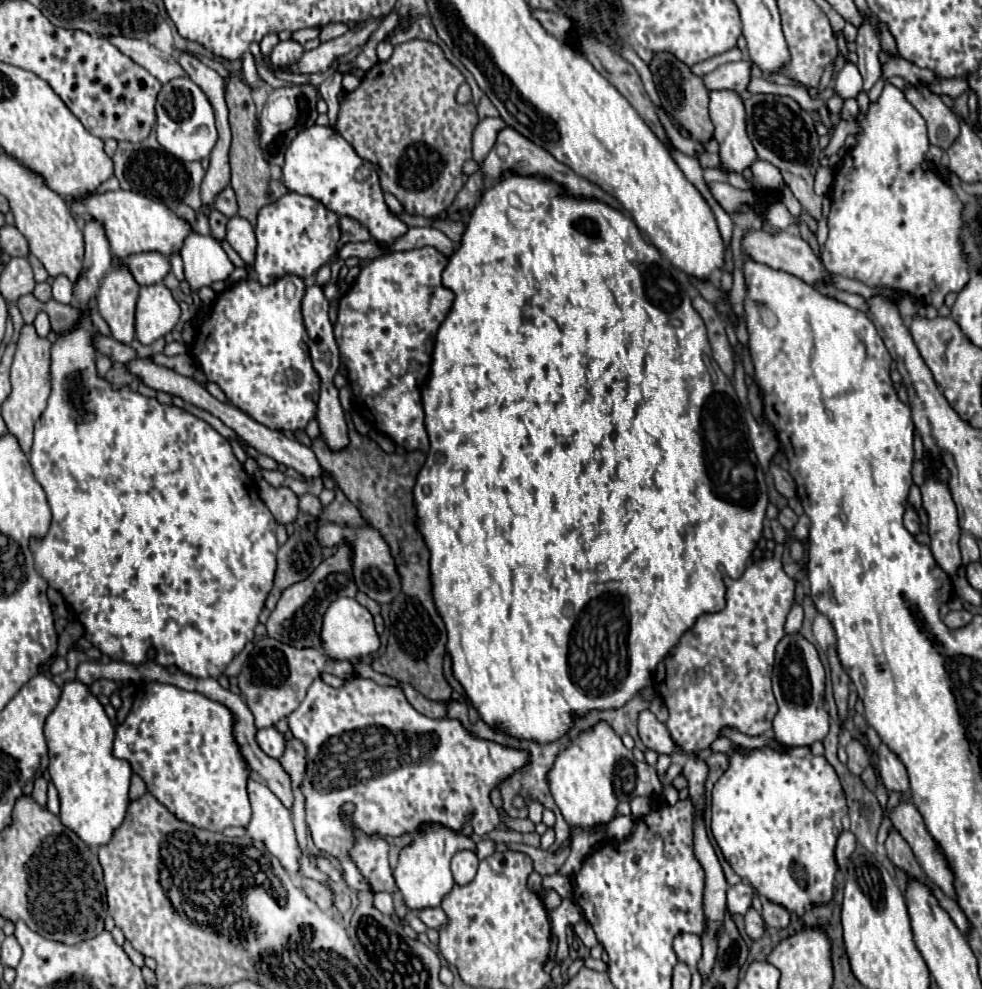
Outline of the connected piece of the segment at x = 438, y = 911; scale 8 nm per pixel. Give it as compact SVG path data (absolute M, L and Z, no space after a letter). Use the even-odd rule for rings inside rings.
M425 907L419 911L419 919L433 929L441 929L447 923L447 915L443 913L441 907Z

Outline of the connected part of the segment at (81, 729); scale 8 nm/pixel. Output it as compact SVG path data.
M65 681L61 687L61 699L57 707L49 713L45 721L45 737L49 747L49 775L55 783L61 799L61 821L65 827L75 831L89 847L99 847L109 843L113 831L123 823L127 803L129 803L129 779L131 779L131 765L125 759L117 759L113 755L113 739L115 729L99 703L99 699L89 691L89 687L81 681Z

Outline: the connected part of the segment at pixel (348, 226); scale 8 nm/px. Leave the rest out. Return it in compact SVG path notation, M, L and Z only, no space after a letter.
M339 217L339 229L341 229L341 243L371 239L369 231L361 223L357 223L355 219L349 219L349 217Z

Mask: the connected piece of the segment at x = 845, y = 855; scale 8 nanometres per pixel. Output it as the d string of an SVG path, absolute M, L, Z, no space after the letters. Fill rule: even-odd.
M843 831L841 835L839 835L839 841L837 841L837 847L835 847L835 859L837 859L837 865L839 865L839 869L843 869L845 867L845 863L847 863L847 859L849 859L849 855L853 853L853 849L855 849L855 835L851 833L851 831Z

